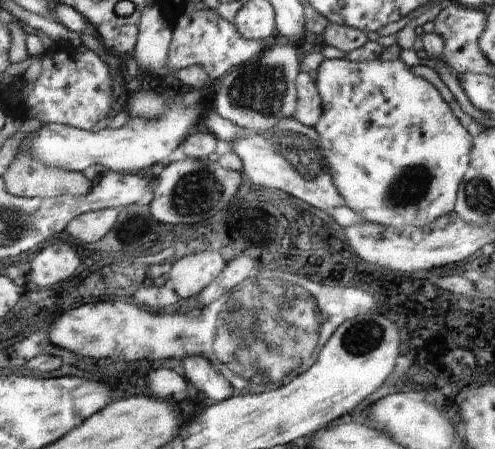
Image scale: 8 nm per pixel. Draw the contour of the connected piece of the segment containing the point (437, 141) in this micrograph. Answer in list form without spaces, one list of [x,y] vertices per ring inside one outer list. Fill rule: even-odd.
[[[323,58],[316,87],[322,98],[322,116],[313,129],[320,134],[321,150],[327,153],[332,180],[343,194],[347,208],[370,223],[416,228],[455,211],[458,188],[470,164],[472,136],[428,80],[414,76],[399,58],[368,62]]]

